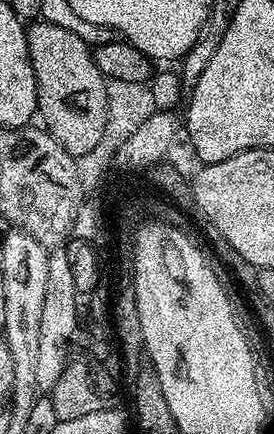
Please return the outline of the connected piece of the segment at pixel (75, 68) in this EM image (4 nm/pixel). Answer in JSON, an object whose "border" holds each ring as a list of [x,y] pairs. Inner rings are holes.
{"border":[[[45,22],[29,23],[27,30],[30,62],[34,66],[36,75],[36,89],[38,90],[36,107],[39,119],[44,119],[43,127],[70,155],[86,155],[88,151],[94,150],[99,141],[103,140],[106,130],[108,80],[98,70],[93,49],[70,30]]]}

